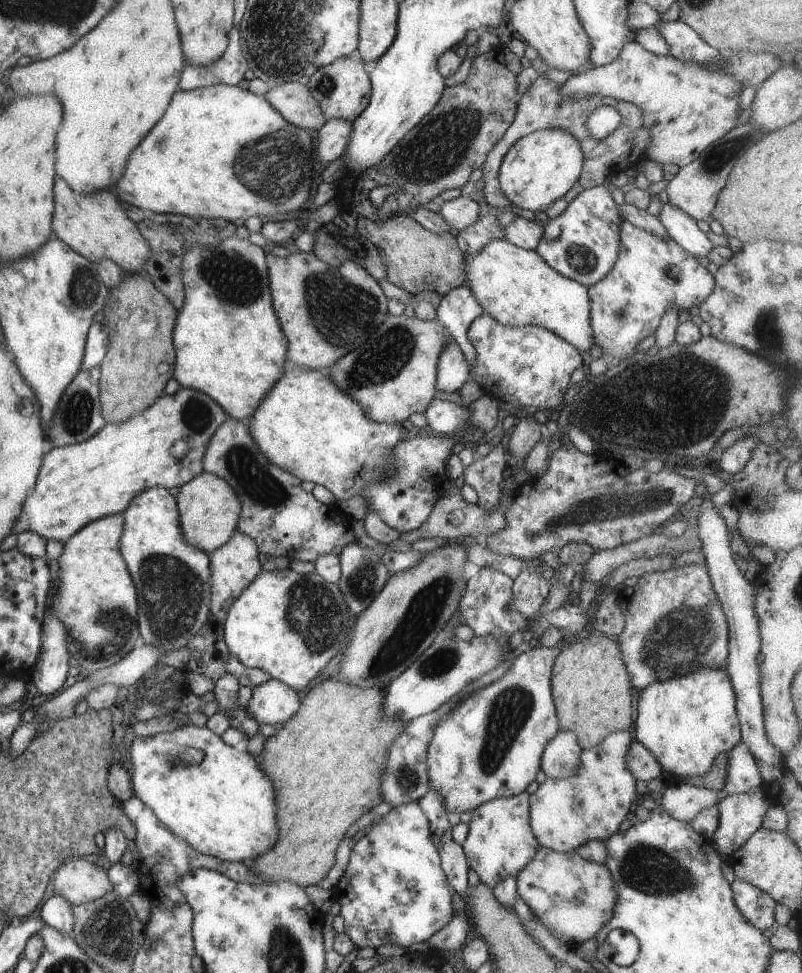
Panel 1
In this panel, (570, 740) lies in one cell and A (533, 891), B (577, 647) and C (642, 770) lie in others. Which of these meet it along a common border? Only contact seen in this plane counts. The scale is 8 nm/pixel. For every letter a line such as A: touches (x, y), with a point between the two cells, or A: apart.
A: apart
B: touches (574, 735)
C: apart

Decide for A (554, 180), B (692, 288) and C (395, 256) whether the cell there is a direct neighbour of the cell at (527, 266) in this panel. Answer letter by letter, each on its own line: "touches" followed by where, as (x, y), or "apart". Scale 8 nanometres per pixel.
A: apart
B: touches (589, 315)
C: touches (463, 271)

